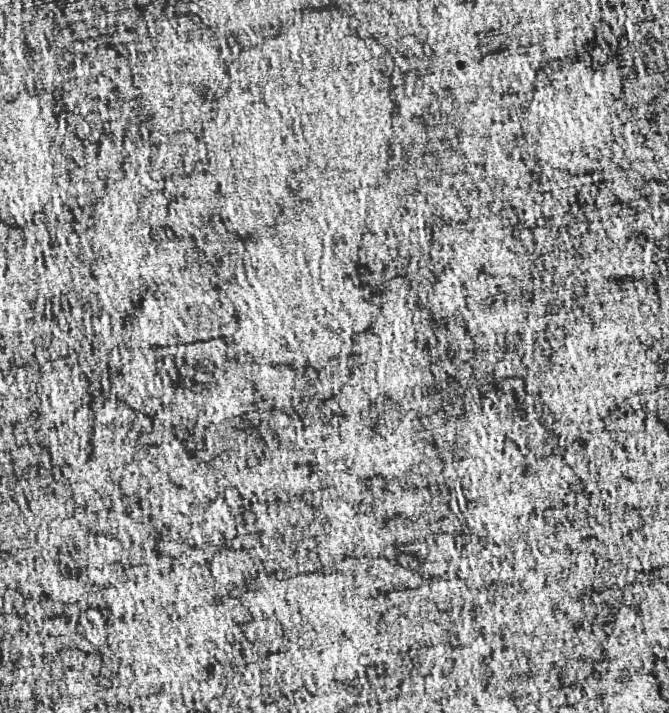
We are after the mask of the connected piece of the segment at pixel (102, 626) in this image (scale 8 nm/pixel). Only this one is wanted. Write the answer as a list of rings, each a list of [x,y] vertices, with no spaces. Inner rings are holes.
[[[88,605],[78,615],[78,633],[80,637],[88,639],[92,645],[104,645],[110,633],[110,627],[106,623],[106,617],[98,607]]]

